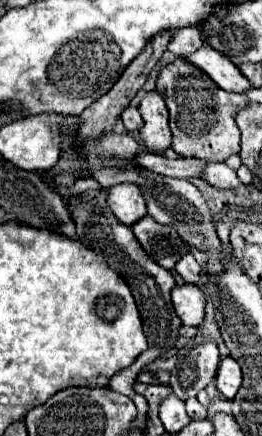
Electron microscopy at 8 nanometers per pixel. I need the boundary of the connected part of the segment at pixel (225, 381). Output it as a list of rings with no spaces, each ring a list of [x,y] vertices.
[[[230,356],[224,358],[220,362],[220,368],[218,368],[218,376],[216,376],[216,386],[218,390],[226,396],[226,400],[232,400],[238,392],[242,384],[242,370],[240,370],[240,364],[236,360],[232,360]]]

